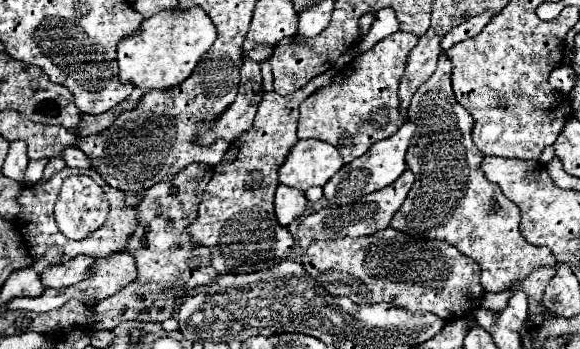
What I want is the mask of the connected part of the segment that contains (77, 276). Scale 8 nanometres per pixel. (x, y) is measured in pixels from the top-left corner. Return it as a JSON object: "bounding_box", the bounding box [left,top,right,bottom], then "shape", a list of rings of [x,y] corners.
{"bounding_box":[41,255,97,289],"shape":[[[77,255],[73,261],[67,261],[65,265],[53,265],[51,269],[45,269],[41,283],[45,287],[53,287],[53,289],[71,287],[71,285],[75,285],[91,275],[95,261],[97,259],[93,259],[93,257]]]}

